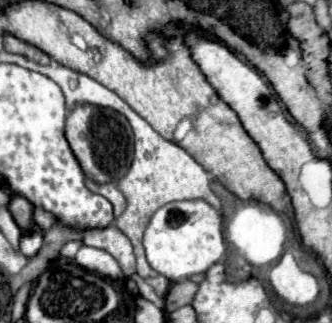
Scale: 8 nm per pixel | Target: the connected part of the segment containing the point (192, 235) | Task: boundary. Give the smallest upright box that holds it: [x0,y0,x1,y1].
[143,201,225,283]

